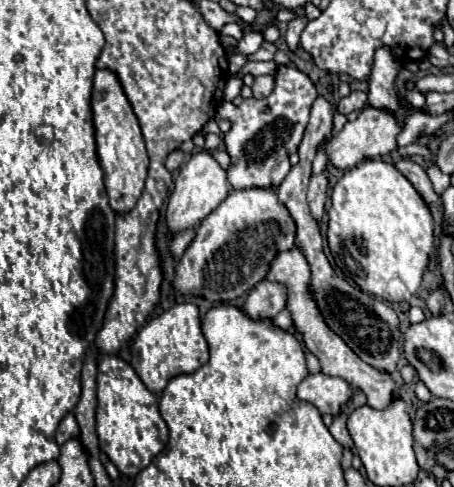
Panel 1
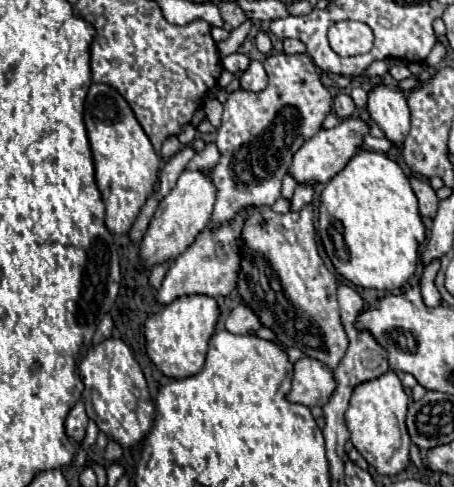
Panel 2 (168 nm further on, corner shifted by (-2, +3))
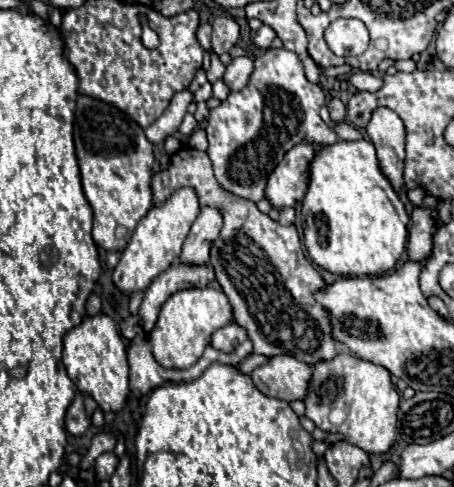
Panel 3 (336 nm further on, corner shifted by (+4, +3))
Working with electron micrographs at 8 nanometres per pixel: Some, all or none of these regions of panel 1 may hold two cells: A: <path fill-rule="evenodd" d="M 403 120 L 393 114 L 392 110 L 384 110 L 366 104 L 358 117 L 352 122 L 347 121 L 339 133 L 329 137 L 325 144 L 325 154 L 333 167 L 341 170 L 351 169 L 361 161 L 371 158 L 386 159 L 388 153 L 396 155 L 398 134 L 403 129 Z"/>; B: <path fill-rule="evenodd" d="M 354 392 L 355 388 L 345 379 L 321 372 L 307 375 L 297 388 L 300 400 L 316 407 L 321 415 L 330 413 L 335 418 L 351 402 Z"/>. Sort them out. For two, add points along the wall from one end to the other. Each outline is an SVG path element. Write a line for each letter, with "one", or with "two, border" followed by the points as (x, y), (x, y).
A: one
B: one

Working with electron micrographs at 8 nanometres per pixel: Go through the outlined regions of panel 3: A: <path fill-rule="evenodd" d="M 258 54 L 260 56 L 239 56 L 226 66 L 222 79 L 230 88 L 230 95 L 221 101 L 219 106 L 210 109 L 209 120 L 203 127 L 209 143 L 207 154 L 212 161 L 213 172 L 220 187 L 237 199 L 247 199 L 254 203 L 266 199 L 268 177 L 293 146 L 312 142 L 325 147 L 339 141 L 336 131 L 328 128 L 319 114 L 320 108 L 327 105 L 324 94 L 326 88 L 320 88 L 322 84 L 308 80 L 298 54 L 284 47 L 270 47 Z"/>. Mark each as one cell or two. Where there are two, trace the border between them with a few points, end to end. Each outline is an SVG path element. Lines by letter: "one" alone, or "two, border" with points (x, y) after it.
A: two, border (254, 56), (253, 71), (249, 76), (247, 84), (237, 91), (230, 91)

